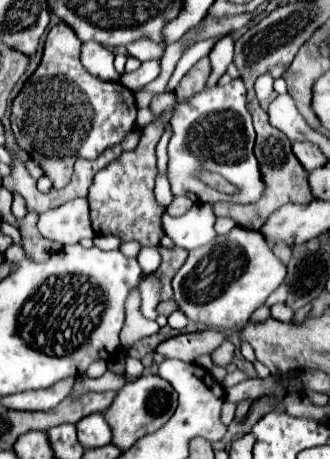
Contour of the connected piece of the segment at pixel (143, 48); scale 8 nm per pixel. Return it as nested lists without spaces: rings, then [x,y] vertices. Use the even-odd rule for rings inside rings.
[[[146,38],[128,44],[126,50],[128,50],[130,56],[134,56],[134,58],[138,58],[142,62],[146,62],[146,60],[160,60],[164,56],[164,48],[160,44],[154,44],[154,42],[146,40]]]

